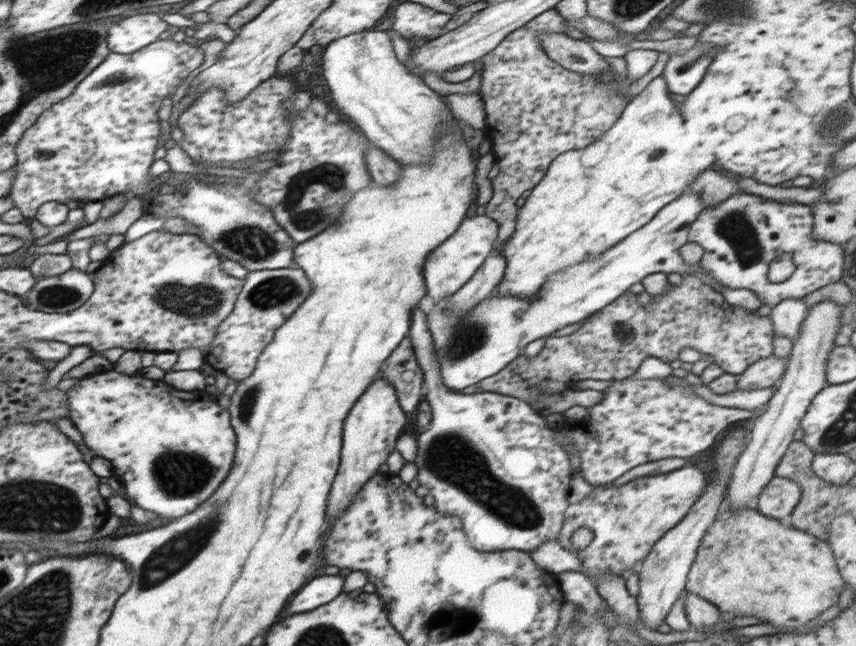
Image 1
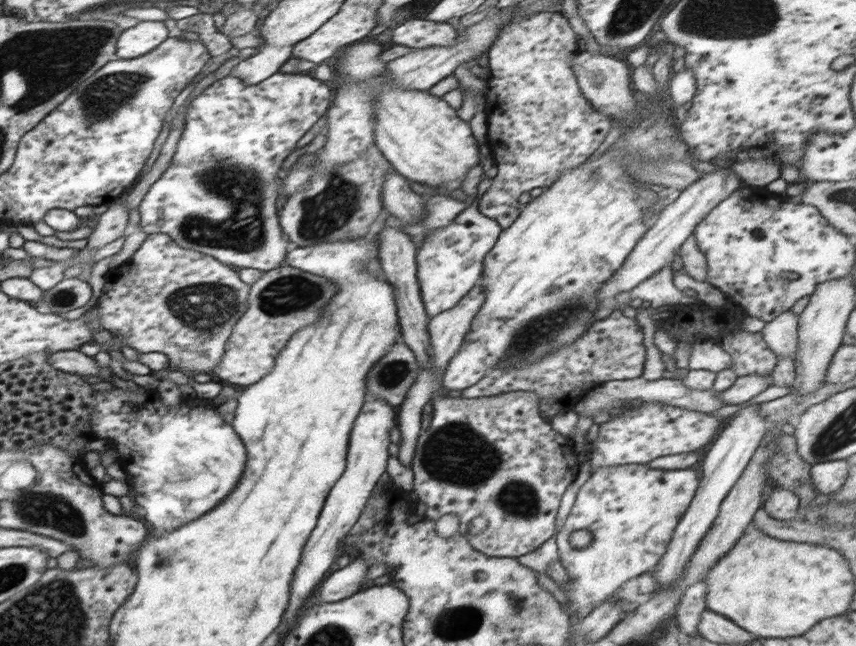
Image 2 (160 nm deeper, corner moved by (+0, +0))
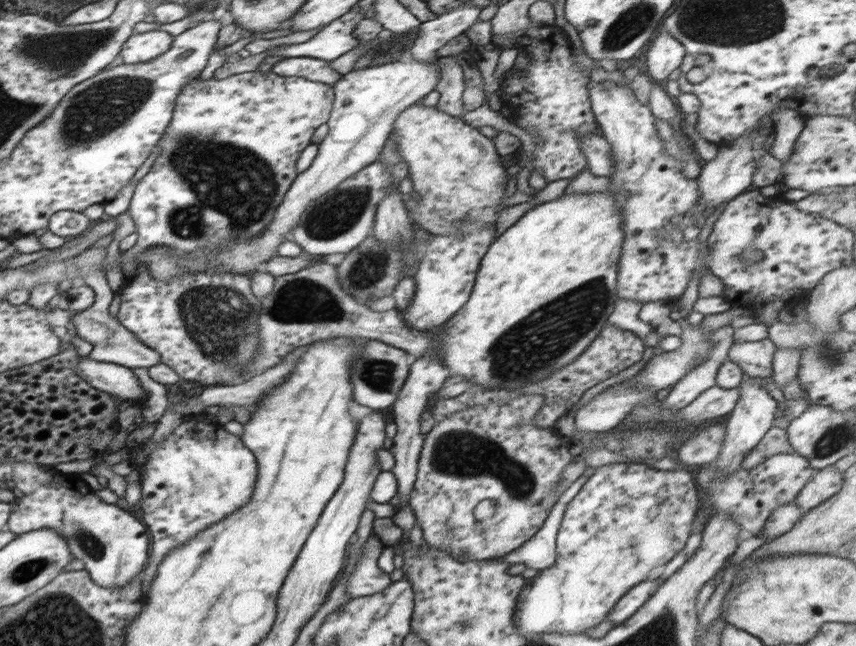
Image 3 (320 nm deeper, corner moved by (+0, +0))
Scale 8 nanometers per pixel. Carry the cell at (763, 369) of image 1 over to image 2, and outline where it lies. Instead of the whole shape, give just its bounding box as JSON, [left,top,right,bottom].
[716,375,770,404]

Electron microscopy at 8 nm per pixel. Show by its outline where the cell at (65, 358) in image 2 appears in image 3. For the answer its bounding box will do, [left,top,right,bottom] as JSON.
[74,356,146,405]

